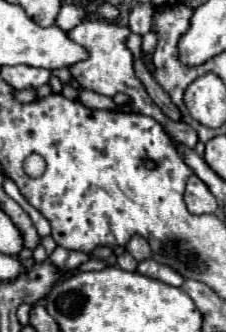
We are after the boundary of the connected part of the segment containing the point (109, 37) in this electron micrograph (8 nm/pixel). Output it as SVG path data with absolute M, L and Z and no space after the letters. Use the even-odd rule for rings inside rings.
M83 20L79 26L75 26L75 28L69 32L69 36L71 36L71 40L79 42L85 50L89 50L91 56L89 56L89 60L85 60L85 62L73 64L73 66L69 68L69 70L71 70L71 76L75 76L75 80L77 80L83 88L93 90L93 92L97 92L97 94L115 96L117 92L123 92L123 94L131 96L131 98L133 98L133 106L135 106L137 112L147 114L147 116L153 116L155 120L163 122L165 128L171 132L171 136L173 136L175 140L183 142L183 144L189 146L189 148L195 148L195 144L197 144L197 140L199 140L199 138L197 138L197 132L195 132L189 124L185 124L185 122L171 122L171 120L161 112L161 108L159 108L153 100L149 100L149 96L147 96L147 92L145 92L141 80L139 80L139 78L135 76L135 72L133 72L133 54L125 48L125 36L127 36L127 34L131 34L129 28L121 28L121 26L109 24L109 22L105 22L105 20Z

